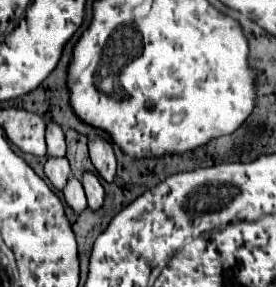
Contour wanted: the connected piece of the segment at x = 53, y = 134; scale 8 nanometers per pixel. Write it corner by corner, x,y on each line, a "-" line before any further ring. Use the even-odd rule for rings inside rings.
49,121
47,123
47,155
51,157
63,157
65,155
65,135
63,127
59,123

